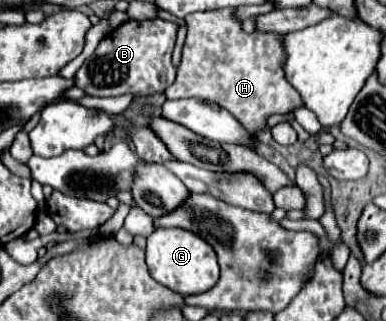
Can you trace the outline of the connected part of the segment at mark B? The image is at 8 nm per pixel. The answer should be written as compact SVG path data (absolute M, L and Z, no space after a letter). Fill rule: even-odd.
M164 19L150 21L126 21L108 33L94 55L84 61L78 69L76 85L82 87L92 97L108 97L122 93L136 93L138 97L148 97L166 91L176 77L172 65L172 51L176 45L178 25Z

